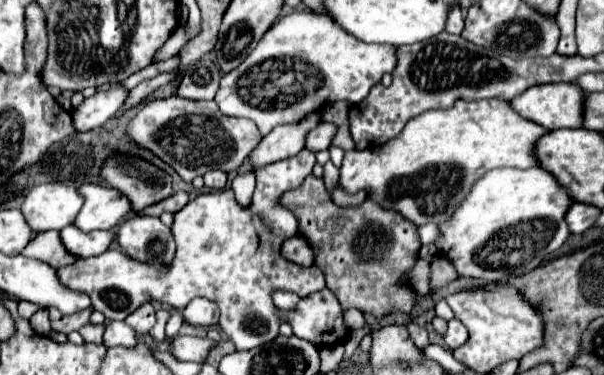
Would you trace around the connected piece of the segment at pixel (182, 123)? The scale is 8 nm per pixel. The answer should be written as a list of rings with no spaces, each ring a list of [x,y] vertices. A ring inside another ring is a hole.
[[[178,95],[146,103],[130,123],[128,135],[138,145],[150,149],[162,161],[172,165],[186,183],[192,183],[194,177],[212,169],[226,173],[240,169],[244,159],[262,139],[256,123],[224,115],[216,101],[190,101]]]

